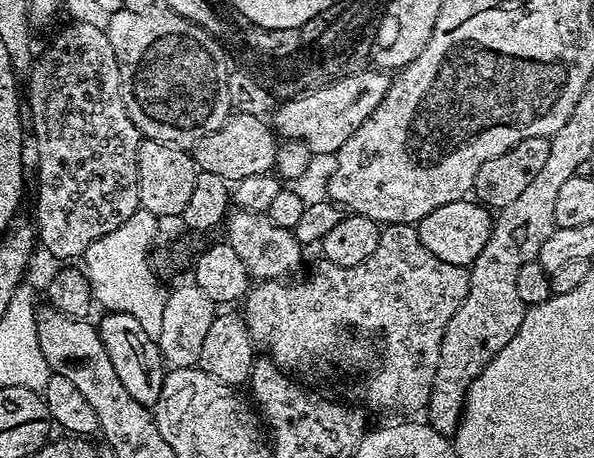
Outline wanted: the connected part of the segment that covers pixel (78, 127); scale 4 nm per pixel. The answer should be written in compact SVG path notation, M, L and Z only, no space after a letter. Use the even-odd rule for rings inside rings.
M75 20L67 23L69 26L65 30L60 30L56 34L56 39L45 48L44 51L39 51L38 57L33 61L31 70L27 71L26 78L28 78L28 94L26 90L26 110L32 113L32 130L30 126L30 134L36 137L36 218L34 217L34 225L38 235L38 242L41 247L44 246L56 258L68 258L64 260L76 260L85 255L90 244L94 244L94 240L98 240L102 236L106 236L110 232L114 232L114 228L122 228L122 224L126 224L126 220L130 220L130 216L134 216L134 212L141 209L140 197L138 196L138 148L142 141L142 136L138 132L138 128L130 120L130 116L126 112L126 104L122 104L122 92L120 91L120 77L118 76L118 60L114 56L114 48L110 48L110 40L104 30L94 28L94 24L86 24L85 22L77 22Z

